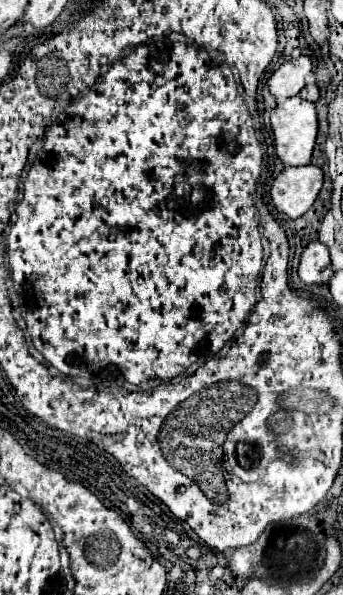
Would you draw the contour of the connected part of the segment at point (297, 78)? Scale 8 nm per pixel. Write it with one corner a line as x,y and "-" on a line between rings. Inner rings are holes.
298,56
298,64
284,62
268,80
270,92
276,98
296,96
304,88
306,76
310,72
312,72
312,58
310,56

